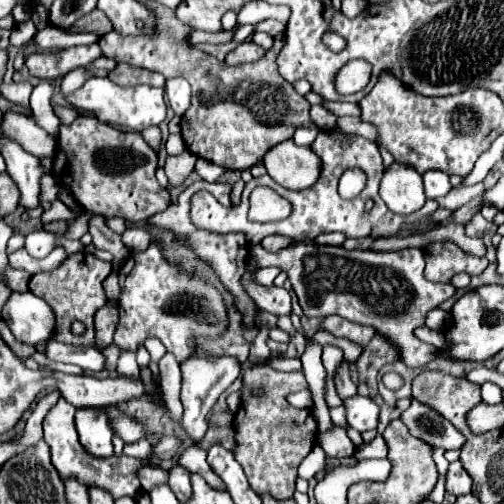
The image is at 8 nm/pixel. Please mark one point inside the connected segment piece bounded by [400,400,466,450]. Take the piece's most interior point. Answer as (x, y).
(424, 423)

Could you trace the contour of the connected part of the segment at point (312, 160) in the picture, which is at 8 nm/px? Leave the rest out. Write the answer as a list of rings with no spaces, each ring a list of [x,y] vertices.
[[[292,140],[272,148],[264,156],[264,166],[268,176],[288,190],[306,190],[320,176],[320,158],[310,148],[292,144]]]

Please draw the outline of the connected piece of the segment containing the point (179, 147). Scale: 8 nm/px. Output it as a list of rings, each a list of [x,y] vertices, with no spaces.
[[[170,134],[168,142],[166,142],[166,152],[168,152],[170,156],[178,156],[178,154],[182,154],[184,150],[186,150],[186,146],[184,146],[182,136],[180,136],[180,134]]]

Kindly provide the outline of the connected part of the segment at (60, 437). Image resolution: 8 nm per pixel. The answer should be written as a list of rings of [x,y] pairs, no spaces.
[[[60,398],[58,404],[48,412],[48,416],[44,420],[44,440],[50,446],[50,460],[52,460],[54,468],[58,470],[58,474],[62,476],[62,480],[66,482],[68,478],[76,478],[86,488],[106,490],[114,500],[118,500],[122,496],[130,496],[136,500],[142,494],[142,486],[138,482],[136,470],[140,466],[146,466],[146,464],[142,460],[128,458],[128,456],[110,456],[106,460],[90,456],[82,448],[82,444],[78,442],[78,432],[74,426],[74,414],[76,414],[76,408],[72,404],[68,404],[64,398]]]

